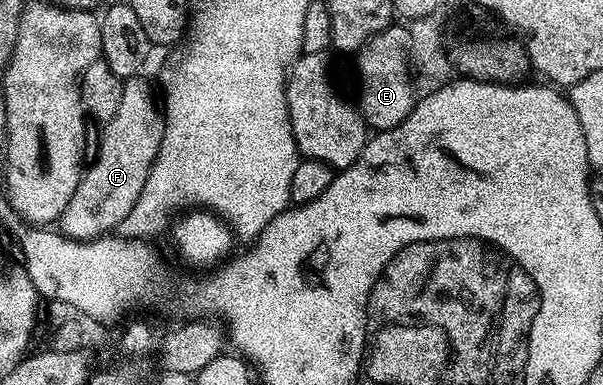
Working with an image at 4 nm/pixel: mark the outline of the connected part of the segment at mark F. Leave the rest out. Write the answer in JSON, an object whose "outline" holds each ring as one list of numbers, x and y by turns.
{"outline":[[145,77,127,78,120,92,120,104,116,116,102,127,102,139,98,142,98,155,94,163,85,167,79,177,76,192,60,219,61,233,68,238,85,240,98,238,117,231,119,224,132,212,140,192,144,192,144,180,158,155,160,140,164,140,166,120,160,102,154,99]]}

